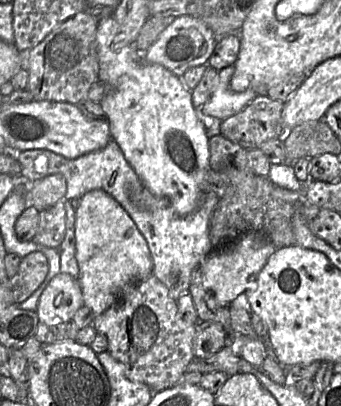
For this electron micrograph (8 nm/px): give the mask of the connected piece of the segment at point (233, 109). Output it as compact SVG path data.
M234 65L218 71L218 82L201 111L219 120L224 120L248 105L258 95L253 89L235 92L230 88L230 80L235 71Z

